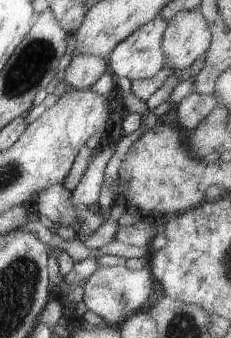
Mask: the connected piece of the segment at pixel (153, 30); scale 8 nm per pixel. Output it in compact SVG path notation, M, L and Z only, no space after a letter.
M158 17L136 29L120 45L116 45L107 63L114 77L127 77L131 81L156 75L165 66L161 41L168 21Z

